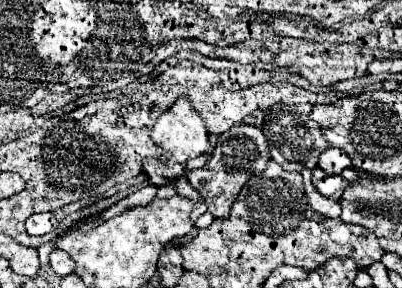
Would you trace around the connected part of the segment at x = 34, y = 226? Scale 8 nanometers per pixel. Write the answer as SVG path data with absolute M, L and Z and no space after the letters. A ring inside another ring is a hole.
M36 213L26 219L28 235L46 235L46 233L54 231L56 225L58 225L58 221L56 221L54 213Z

